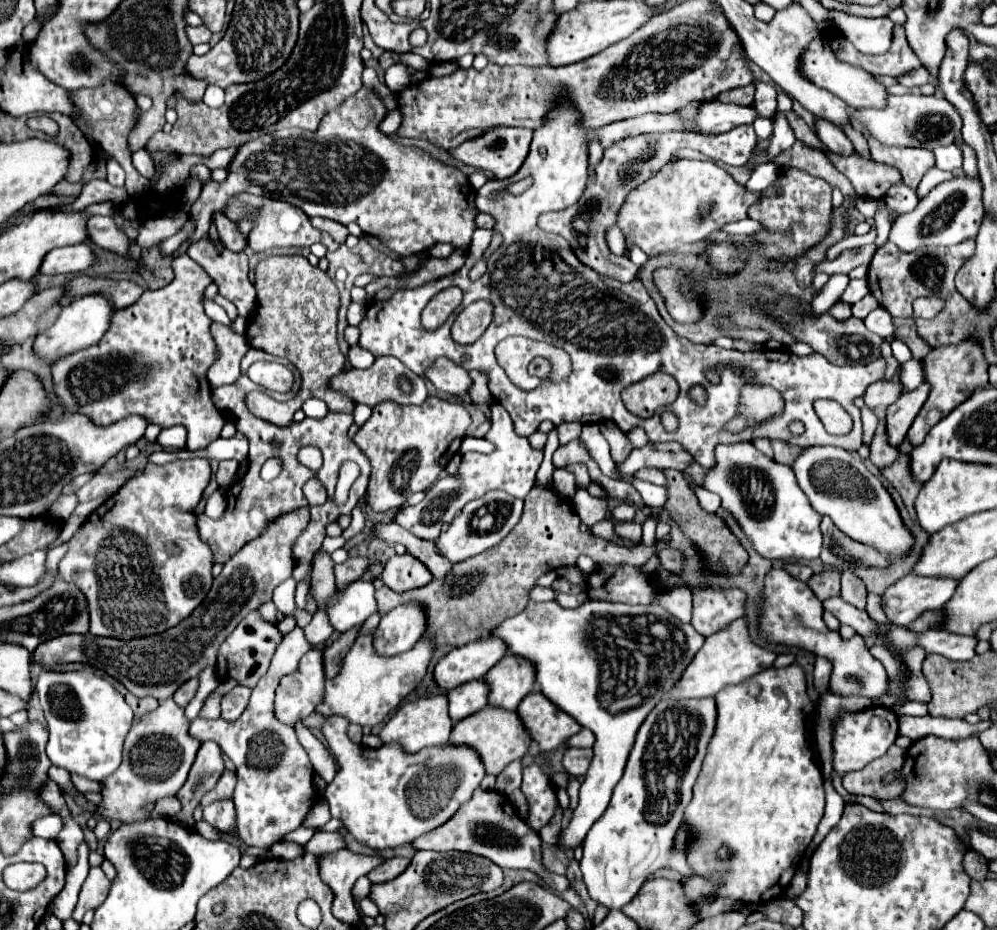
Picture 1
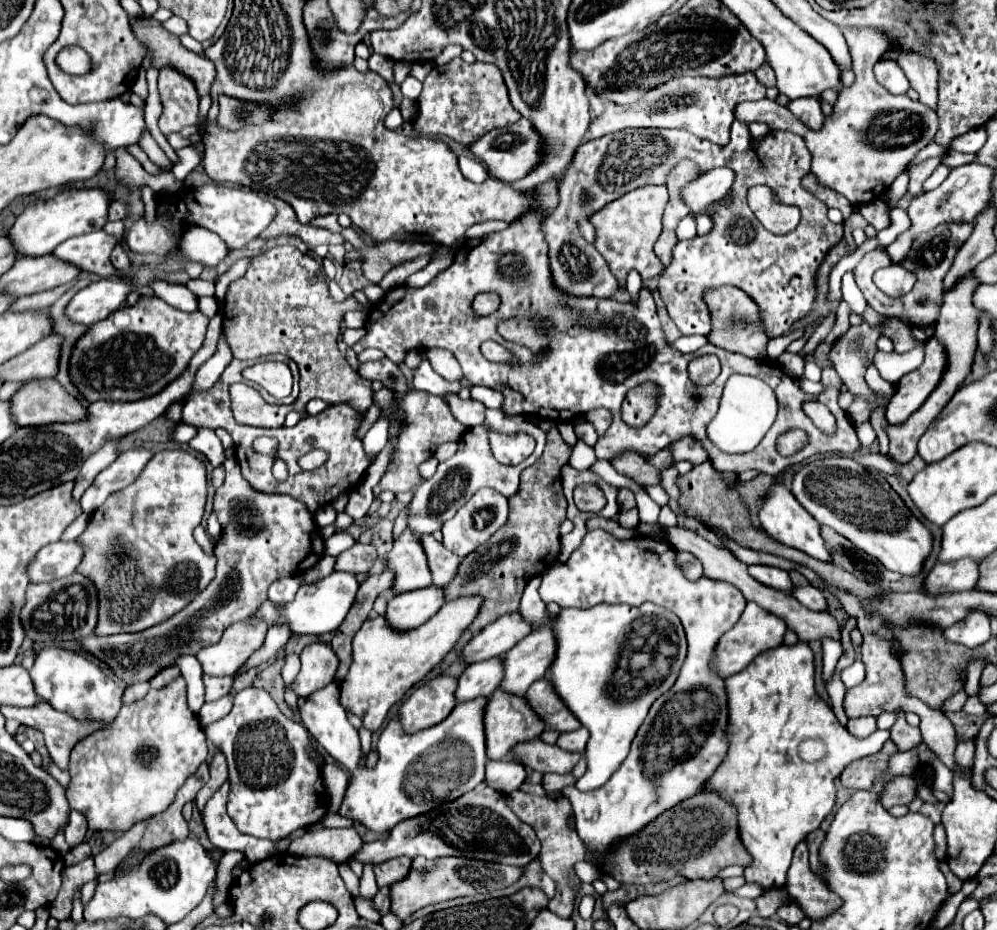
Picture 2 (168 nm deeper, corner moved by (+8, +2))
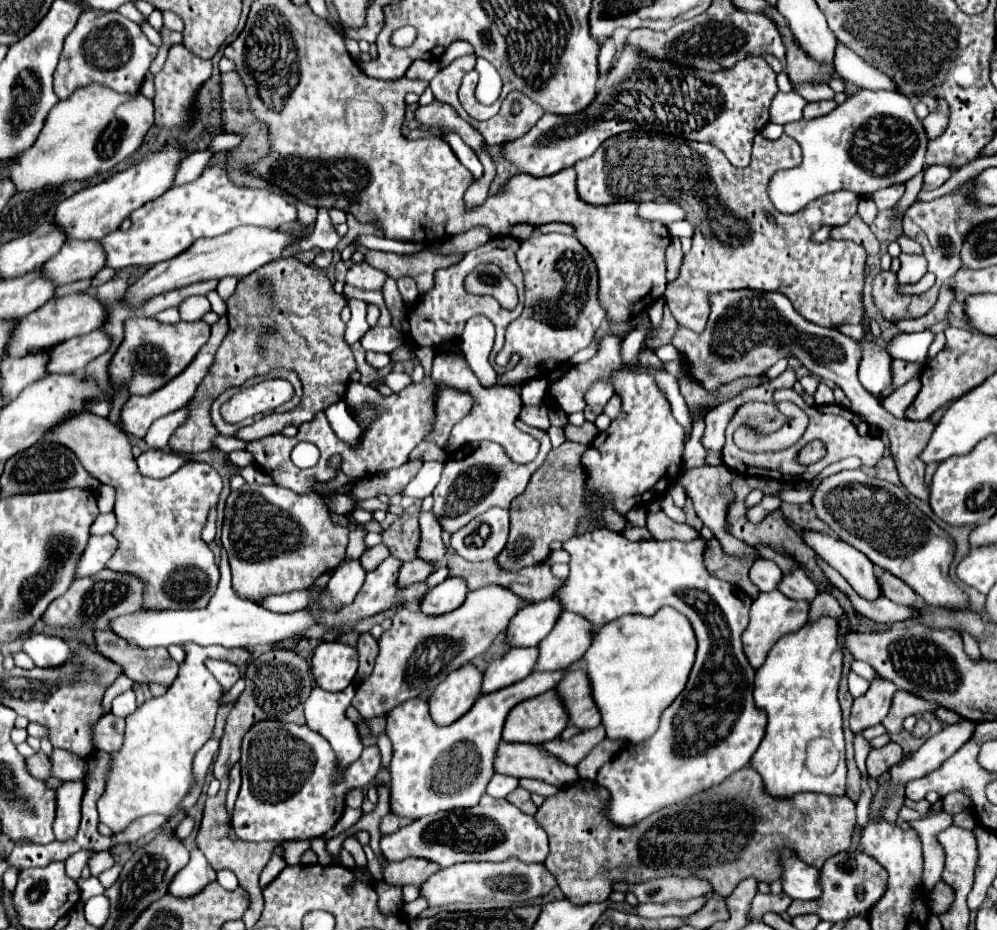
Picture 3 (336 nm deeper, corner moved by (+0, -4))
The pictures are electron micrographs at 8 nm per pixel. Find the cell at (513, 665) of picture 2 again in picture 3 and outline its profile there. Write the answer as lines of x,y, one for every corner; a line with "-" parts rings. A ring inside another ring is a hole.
563,611
553,631
539,643
535,671
557,671
573,667
589,649
595,627
581,615

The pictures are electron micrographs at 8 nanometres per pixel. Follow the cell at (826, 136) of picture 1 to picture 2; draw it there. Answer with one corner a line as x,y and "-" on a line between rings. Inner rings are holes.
801,97
801,99
795,99
787,105
791,109
791,113
801,119
809,129
813,131
819,131
823,121
825,121
825,115
821,113
821,105
815,97

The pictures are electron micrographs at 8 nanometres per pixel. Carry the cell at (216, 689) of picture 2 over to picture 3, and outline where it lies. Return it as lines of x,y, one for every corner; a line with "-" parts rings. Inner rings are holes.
207,659
205,665
207,665
207,669
213,673
213,677
223,685
225,691
229,691
229,689
237,683
237,679
239,679
239,669
237,669
233,663
229,663
229,661

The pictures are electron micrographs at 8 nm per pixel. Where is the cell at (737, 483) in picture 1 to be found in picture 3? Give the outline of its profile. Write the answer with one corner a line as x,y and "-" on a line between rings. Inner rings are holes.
801,531
801,535
803,541
815,549
833,569
837,569
863,599
875,601
883,595
875,575
875,565
861,551
823,533

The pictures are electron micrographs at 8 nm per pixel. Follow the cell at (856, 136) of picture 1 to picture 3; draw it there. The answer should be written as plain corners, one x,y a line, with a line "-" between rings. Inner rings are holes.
803,81
803,83
791,83
791,87
807,101
817,101
817,99
833,99
833,89
827,83
813,83
813,81

